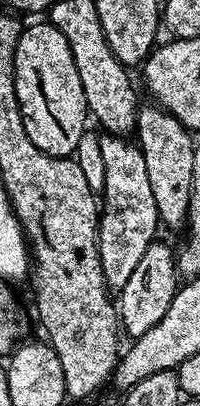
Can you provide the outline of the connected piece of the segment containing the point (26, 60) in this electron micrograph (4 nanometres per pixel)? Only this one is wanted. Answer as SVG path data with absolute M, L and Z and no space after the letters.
M34 20L23 29L20 44L16 44L16 100L24 120L24 132L32 139L32 144L57 158L73 155L80 136L88 129L88 111L84 88L80 88L80 76L76 73L76 60L72 60L72 48L64 40L64 32L48 20Z

